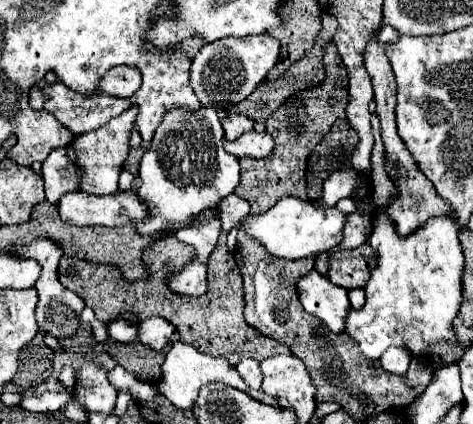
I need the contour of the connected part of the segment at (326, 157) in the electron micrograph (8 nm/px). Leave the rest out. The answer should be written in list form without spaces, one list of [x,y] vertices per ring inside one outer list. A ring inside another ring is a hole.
[[[337,120],[329,134],[325,134],[325,138],[313,148],[305,174],[309,200],[317,200],[321,196],[323,182],[331,172],[351,168],[351,154],[357,142],[357,132],[345,120]]]

